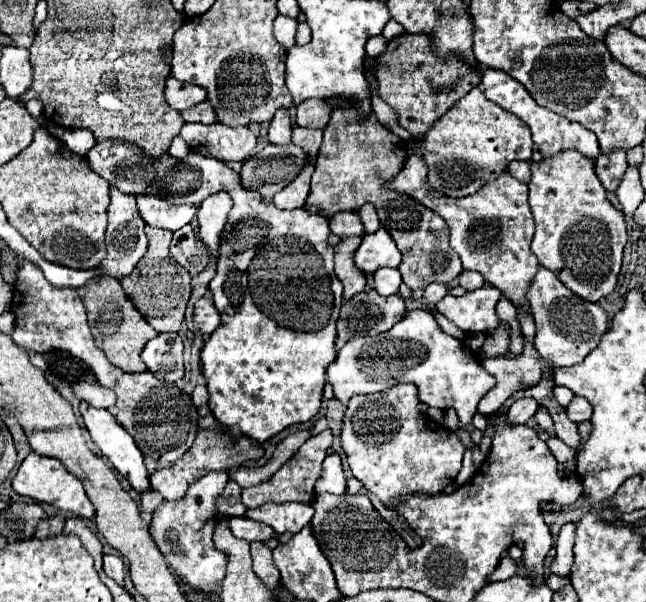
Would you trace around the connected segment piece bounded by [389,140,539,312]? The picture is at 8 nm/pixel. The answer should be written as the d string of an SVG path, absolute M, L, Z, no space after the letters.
M409 140L409 154L405 168L389 182L389 188L403 192L423 206L437 212L449 226L451 236L451 248L459 254L465 270L479 272L485 282L499 288L505 298L509 298L517 308L525 308L529 312L527 304L527 288L533 280L533 274L537 272L537 256L531 252L531 238L535 232L535 222L531 216L531 208L527 204L527 184L517 182L507 172L501 174L501 178L489 182L489 186L483 186L477 190L477 194L471 194L469 198L445 198L443 194L433 194L429 190L427 170L421 154L417 154L417 146L413 140Z

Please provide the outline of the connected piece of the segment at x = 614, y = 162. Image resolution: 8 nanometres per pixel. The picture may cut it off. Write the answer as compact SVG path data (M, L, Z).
M615 150L613 154L601 154L595 160L595 172L605 190L615 192L617 184L621 182L623 174L627 170L627 160L625 160L625 150Z

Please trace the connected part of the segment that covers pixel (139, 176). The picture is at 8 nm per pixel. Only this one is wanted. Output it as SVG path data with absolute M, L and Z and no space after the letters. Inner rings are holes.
M123 140L99 142L87 154L87 162L93 172L117 190L125 194L149 194L149 180L155 174L153 158L147 158L135 144Z

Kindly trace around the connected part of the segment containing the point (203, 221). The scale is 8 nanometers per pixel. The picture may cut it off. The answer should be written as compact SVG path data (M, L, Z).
M215 192L209 198L205 198L199 206L199 238L207 246L207 250L219 250L221 234L227 226L229 210L233 208L233 202L229 194Z

